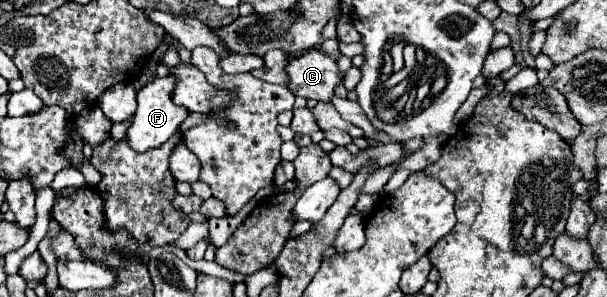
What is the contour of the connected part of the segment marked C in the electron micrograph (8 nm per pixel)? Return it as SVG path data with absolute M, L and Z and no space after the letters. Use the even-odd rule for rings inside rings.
M321 49L305 51L287 65L289 89L295 95L315 101L329 101L335 95L335 87L343 83L343 73L337 61Z

